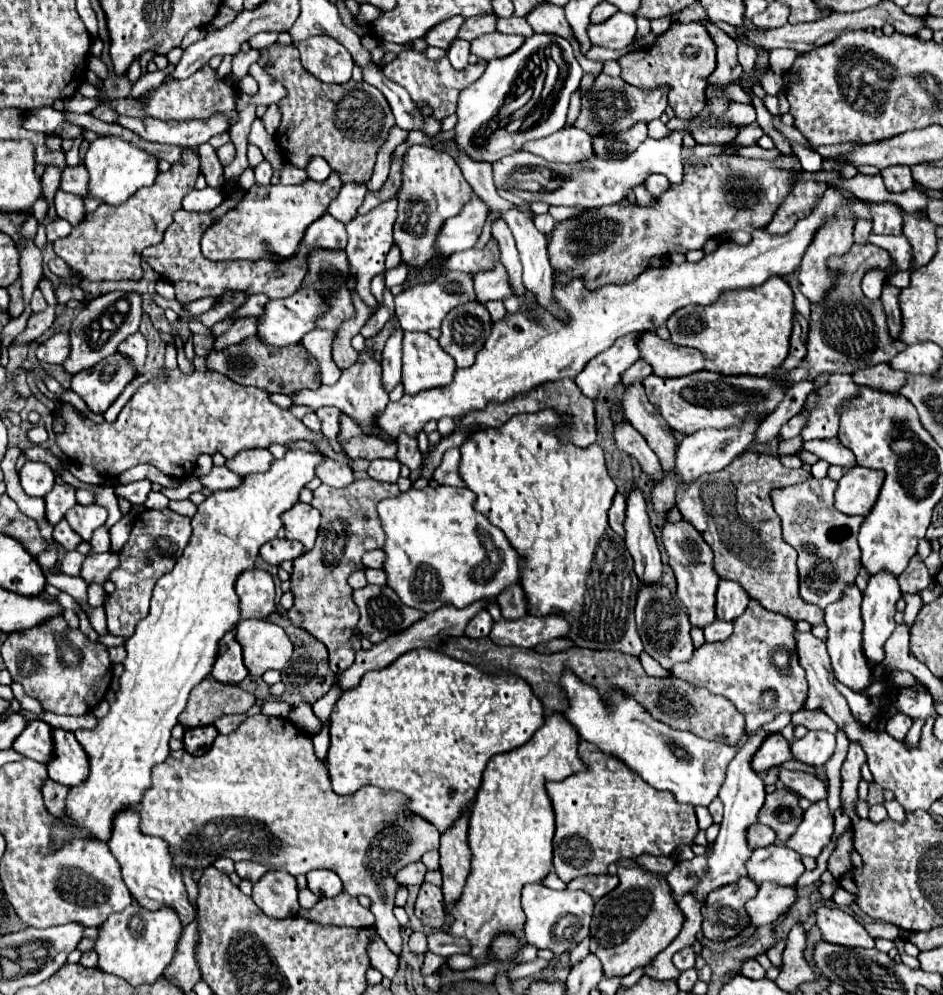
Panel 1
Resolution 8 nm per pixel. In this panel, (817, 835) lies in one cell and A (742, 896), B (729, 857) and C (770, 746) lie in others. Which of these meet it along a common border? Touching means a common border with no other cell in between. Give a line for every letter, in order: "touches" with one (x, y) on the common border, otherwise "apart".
A: apart
B: apart
C: apart

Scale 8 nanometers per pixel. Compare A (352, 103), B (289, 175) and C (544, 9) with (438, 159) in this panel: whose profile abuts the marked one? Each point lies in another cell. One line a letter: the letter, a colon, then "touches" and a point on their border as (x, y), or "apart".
A: apart
B: apart
C: apart

